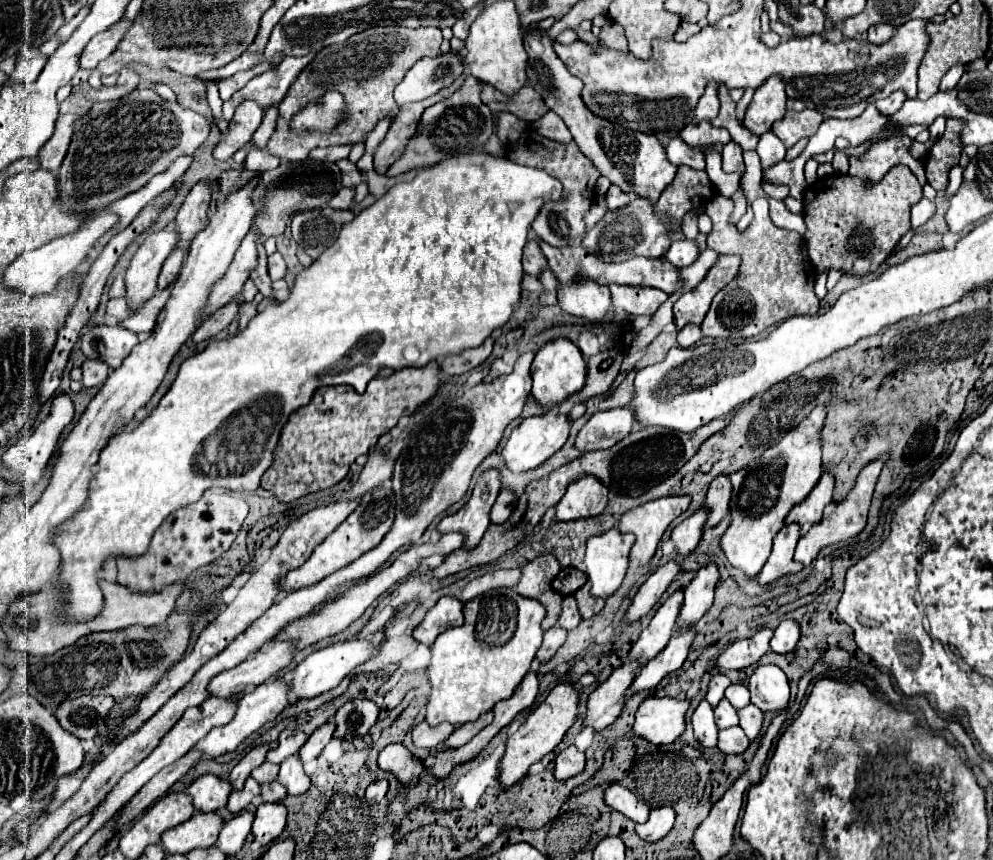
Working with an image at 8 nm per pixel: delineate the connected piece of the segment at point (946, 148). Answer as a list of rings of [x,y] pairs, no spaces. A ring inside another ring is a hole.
[[[948,118],[946,120],[946,132],[934,142],[930,152],[926,154],[926,160],[924,160],[926,178],[928,178],[928,184],[936,192],[942,192],[946,188],[948,172],[960,160],[960,154],[962,154],[962,142],[960,142],[962,128],[964,128],[964,120]]]

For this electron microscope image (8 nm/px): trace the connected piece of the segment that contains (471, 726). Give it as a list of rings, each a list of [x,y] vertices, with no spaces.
[[[486,712],[486,714],[482,714],[476,722],[468,722],[468,724],[464,724],[464,726],[458,726],[450,736],[448,736],[448,740],[444,742],[444,746],[446,748],[460,748],[460,746],[464,746],[476,732],[480,732],[484,726],[488,726],[492,722],[492,712]]]

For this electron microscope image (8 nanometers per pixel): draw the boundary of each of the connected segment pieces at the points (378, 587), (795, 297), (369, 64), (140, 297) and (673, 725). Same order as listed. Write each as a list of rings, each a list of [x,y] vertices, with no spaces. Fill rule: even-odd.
[[[444,534],[438,542],[428,542],[428,544],[422,544],[422,546],[412,546],[412,548],[408,548],[408,550],[402,552],[388,568],[382,568],[382,570],[378,570],[374,576],[360,580],[356,586],[352,586],[352,588],[346,590],[342,596],[338,596],[334,602],[326,604],[320,612],[310,614],[310,616],[306,616],[306,618],[300,618],[300,620],[288,624],[288,626],[276,636],[276,640],[298,640],[298,646],[304,648],[304,646],[310,646],[310,644],[314,644],[314,642],[318,642],[318,640],[322,640],[322,638],[328,638],[328,636],[334,636],[334,634],[346,630],[354,620],[358,620],[358,618],[366,612],[366,608],[368,608],[382,592],[386,592],[392,584],[404,580],[410,572],[414,572],[414,570],[418,568],[418,560],[420,560],[422,556],[430,556],[430,554],[442,554],[442,556],[446,556],[446,554],[454,552],[456,548],[460,548],[462,542],[464,542],[462,534]]]
[[[714,196],[706,204],[706,212],[712,218],[712,232],[708,236],[708,246],[712,250],[716,250],[718,254],[740,254],[742,262],[740,262],[740,270],[738,270],[736,278],[714,296],[712,306],[702,322],[704,336],[708,336],[708,338],[752,338],[752,336],[758,336],[760,332],[764,332],[766,328],[770,328],[772,324],[784,322],[786,318],[818,314],[820,302],[814,294],[816,272],[810,266],[810,274],[808,274],[808,254],[806,254],[806,242],[802,240],[802,236],[798,236],[796,232],[780,230],[778,226],[772,224],[772,220],[768,216],[766,198],[758,198],[752,202],[754,220],[750,222],[750,226],[746,230],[738,230],[732,222],[728,222],[732,208],[734,208],[732,200],[724,198],[724,196]]]
[[[388,26],[388,28],[368,28],[348,38],[344,44],[336,44],[334,48],[326,46],[302,70],[298,80],[286,92],[282,106],[280,106],[280,118],[278,118],[276,132],[272,134],[268,142],[270,154],[278,156],[280,160],[296,162],[296,160],[304,160],[312,148],[342,146],[342,144],[352,146],[352,144],[366,142],[366,136],[374,130],[376,122],[384,118],[392,118],[392,120],[396,118],[396,112],[400,110],[400,106],[394,100],[392,92],[398,86],[398,82],[420,58],[436,56],[440,52],[440,42],[442,42],[440,28],[408,30],[402,26],[392,26],[392,28]],[[332,88],[344,94],[350,118],[344,120],[340,126],[336,126],[336,130],[330,134],[290,134],[288,122],[296,114],[296,110],[300,110],[300,106],[304,106],[306,102],[314,100],[316,96]]]
[[[168,224],[160,232],[148,234],[126,270],[126,296],[130,312],[136,312],[158,292],[158,274],[168,254],[178,246],[178,232]]]
[[[648,696],[638,712],[634,722],[634,734],[650,740],[652,744],[670,744],[684,734],[686,728],[686,710],[690,708],[690,698],[658,698]]]

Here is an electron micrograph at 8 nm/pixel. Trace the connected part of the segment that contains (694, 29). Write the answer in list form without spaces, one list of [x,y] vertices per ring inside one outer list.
[[[682,22],[674,35],[674,40],[679,43],[685,42],[691,36],[699,33],[700,30],[701,27],[697,23]]]

